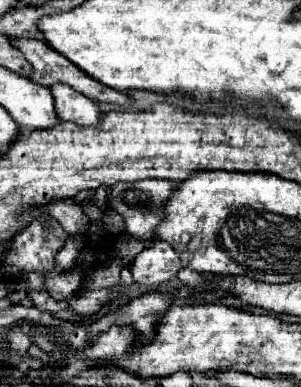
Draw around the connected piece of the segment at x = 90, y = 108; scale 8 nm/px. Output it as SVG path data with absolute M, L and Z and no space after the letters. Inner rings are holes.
M52 84L50 86L54 98L54 110L60 122L74 122L78 126L94 126L98 124L98 116L102 116L96 102L82 96L74 88L66 84Z

